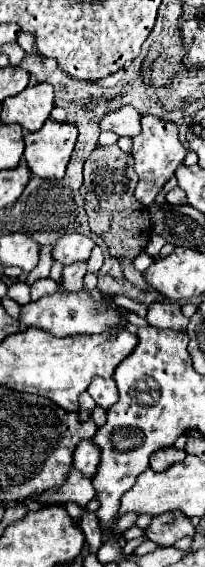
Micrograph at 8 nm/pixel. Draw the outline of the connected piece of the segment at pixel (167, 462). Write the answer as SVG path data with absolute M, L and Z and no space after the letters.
M161 448L161 450L157 450L157 452L153 454L153 458L151 458L151 470L163 472L163 470L167 470L171 464L181 462L185 456L187 456L185 450L177 450L177 448Z

